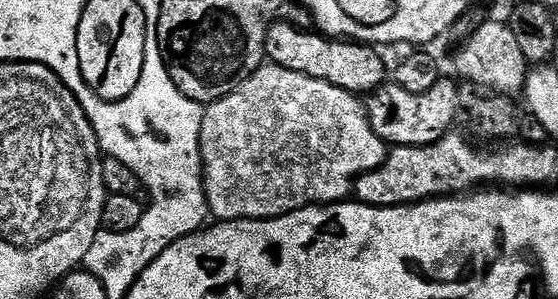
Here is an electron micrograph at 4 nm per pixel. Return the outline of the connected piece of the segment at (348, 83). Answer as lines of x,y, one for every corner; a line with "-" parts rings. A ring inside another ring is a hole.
284,19
269,28
265,40
265,55
272,64
287,67
287,71
295,71
311,79
323,79
354,95
368,95
386,84
385,61
377,53
380,52
374,46
362,45
360,41
326,37
320,31
296,29

